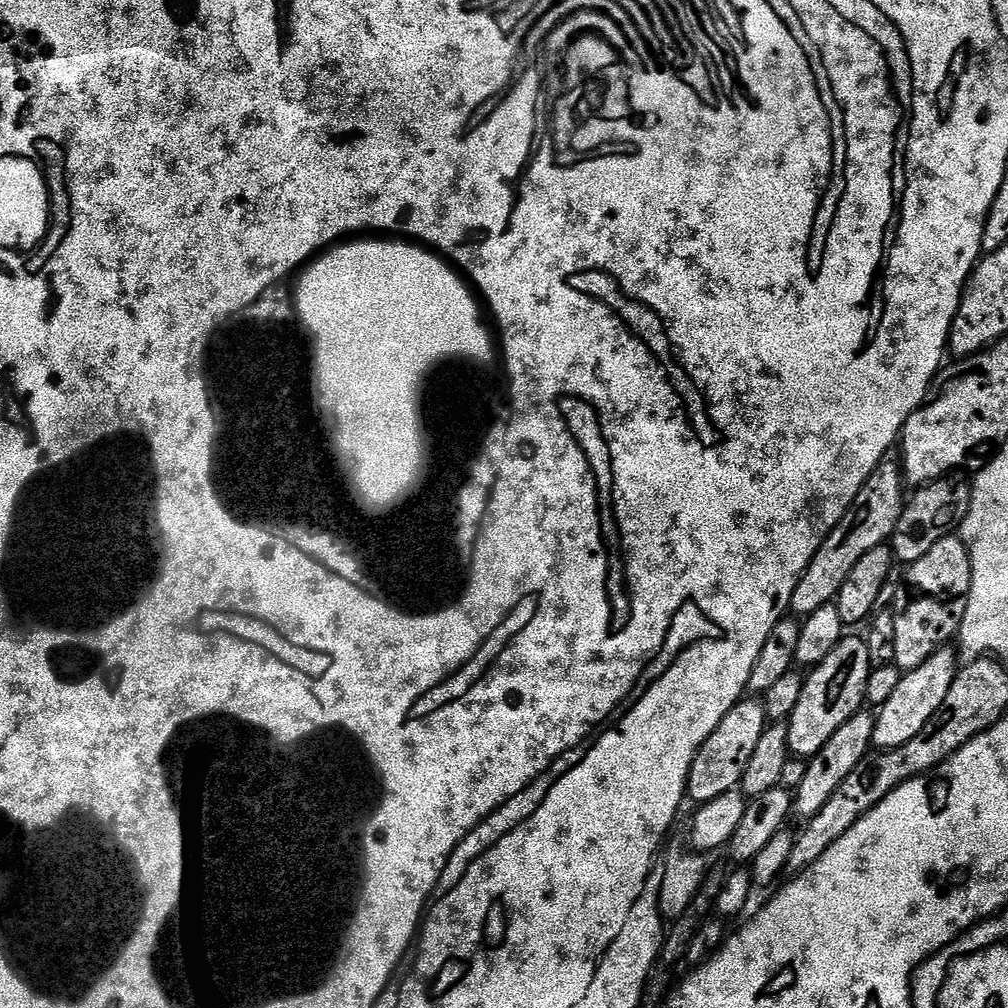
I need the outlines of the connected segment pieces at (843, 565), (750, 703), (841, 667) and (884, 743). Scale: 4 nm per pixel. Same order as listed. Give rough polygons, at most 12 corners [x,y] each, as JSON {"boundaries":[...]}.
{"boundaries":[[[892,454],[806,566],[797,617],[833,603],[862,554],[891,537],[906,503]],[[742,698],[702,742],[688,775],[699,806],[739,789],[769,723]],[[852,634],[807,673],[788,751],[811,758],[865,707],[873,666]],[[957,653],[903,673],[875,713],[873,749],[900,748],[946,702]]]}

